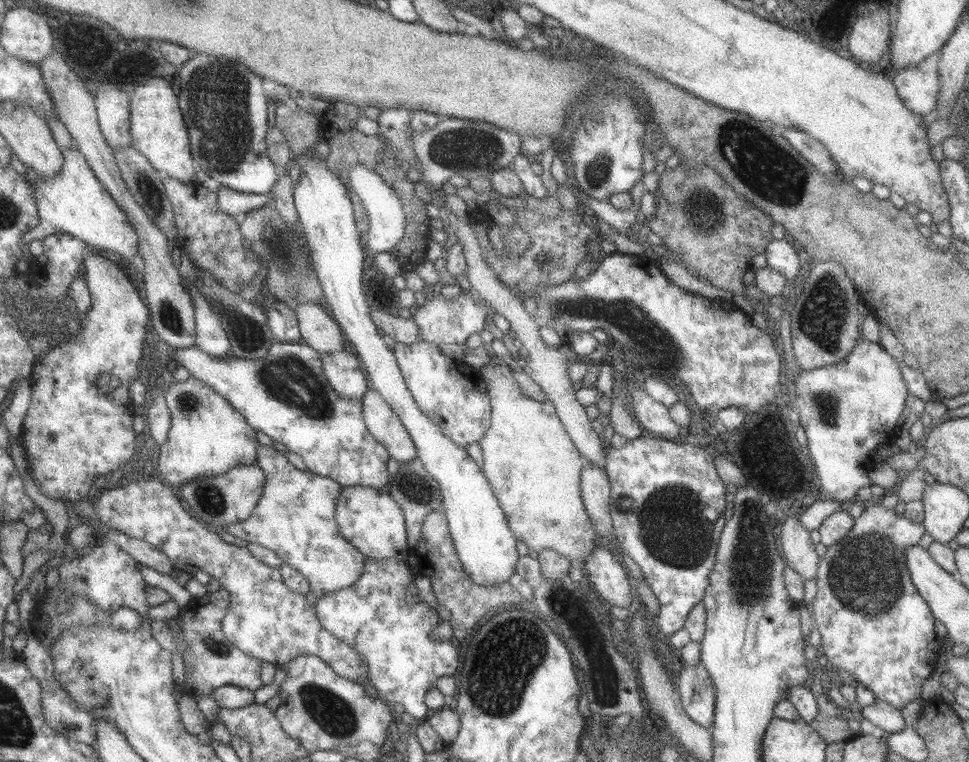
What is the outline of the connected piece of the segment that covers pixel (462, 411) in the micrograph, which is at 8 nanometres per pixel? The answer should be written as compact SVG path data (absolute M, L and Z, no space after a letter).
M421 342L394 346L399 367L413 397L430 418L461 447L476 449L492 428L492 398L481 372L465 361L445 356L437 344Z

